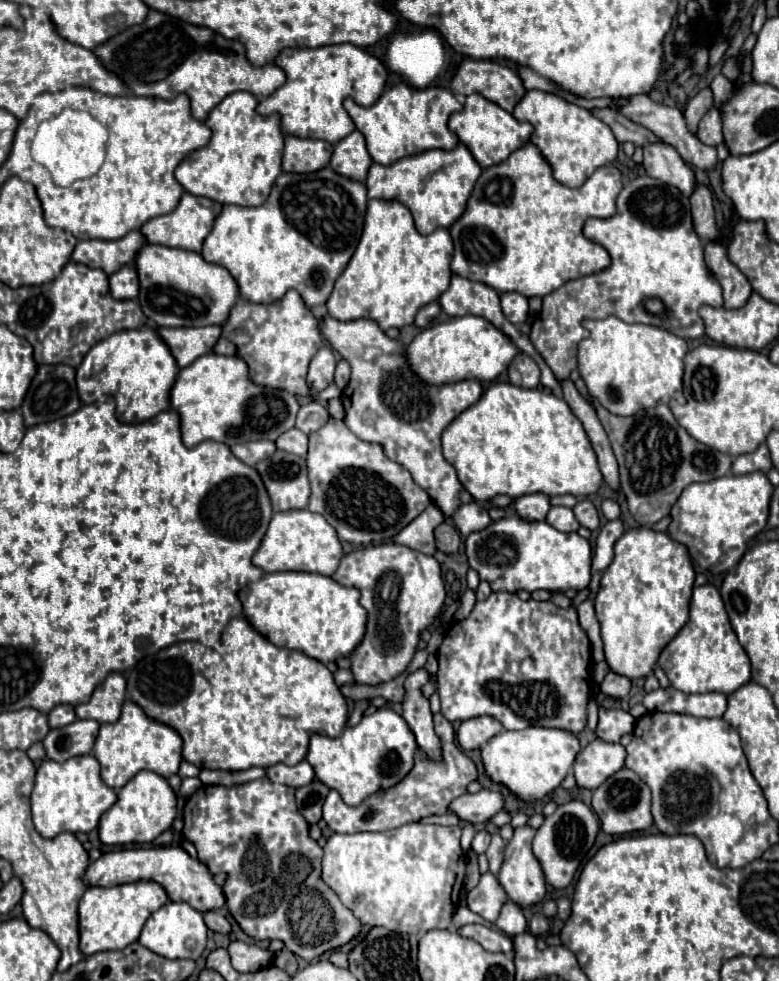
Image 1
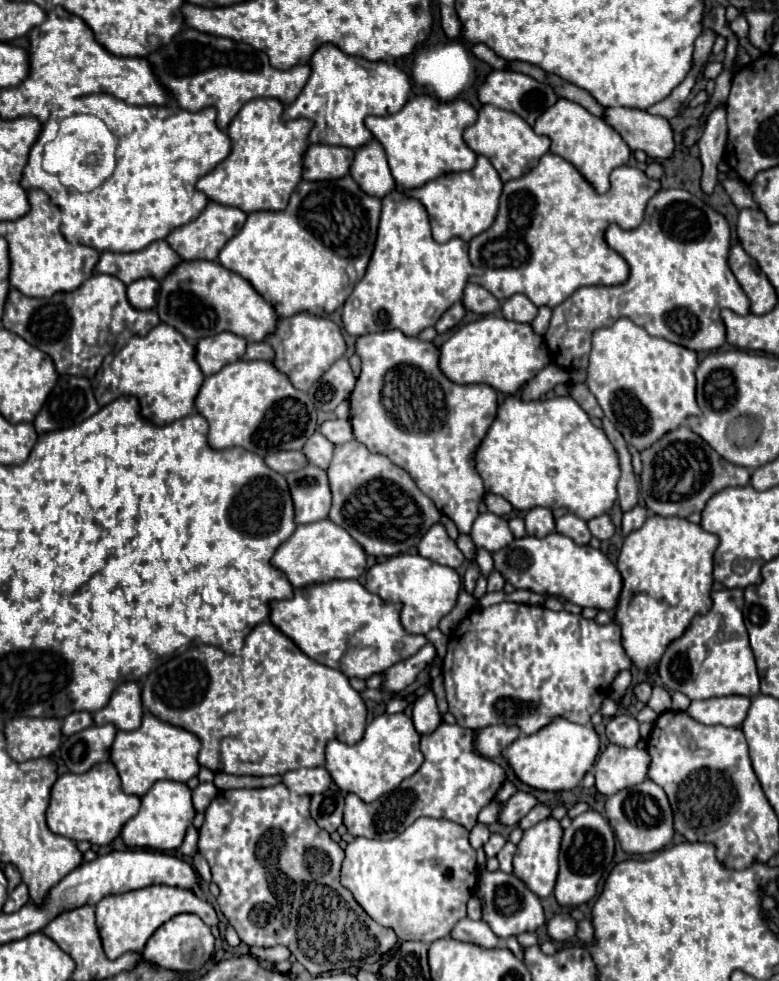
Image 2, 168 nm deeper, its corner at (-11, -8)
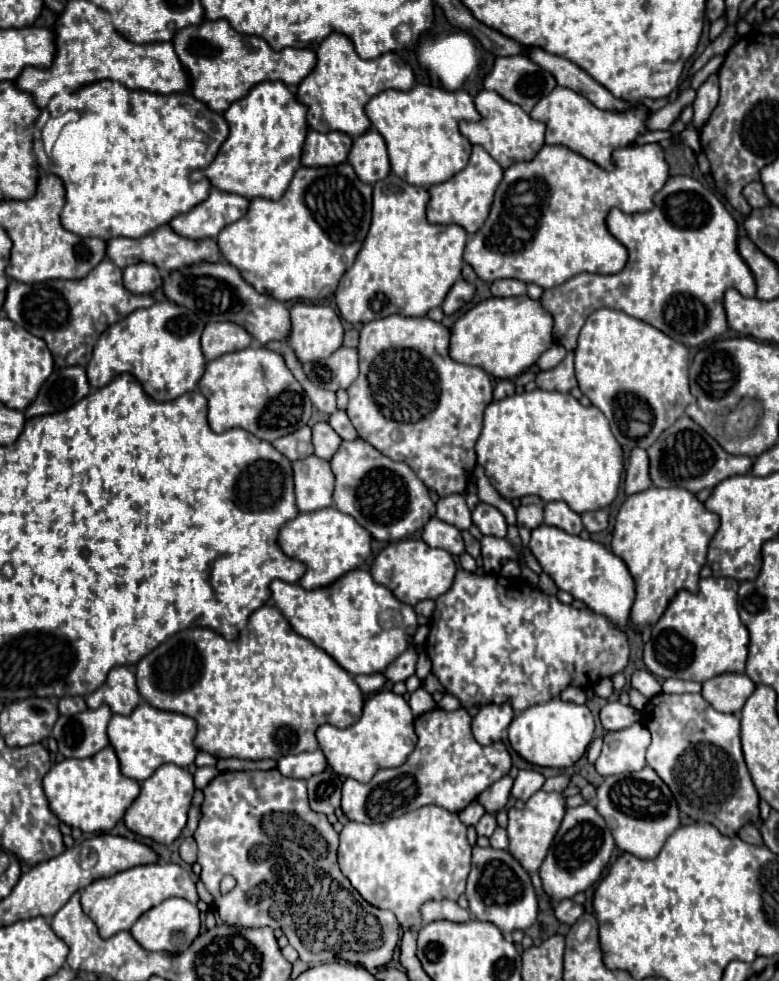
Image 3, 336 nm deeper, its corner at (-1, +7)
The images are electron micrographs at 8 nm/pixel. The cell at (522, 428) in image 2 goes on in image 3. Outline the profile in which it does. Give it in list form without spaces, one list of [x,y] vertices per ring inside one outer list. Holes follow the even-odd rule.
[[[534,389],[494,401],[484,411],[484,427],[476,441],[478,463],[484,467],[492,487],[504,499],[520,499],[538,495],[542,501],[566,501],[576,513],[608,507],[620,489],[624,471],[622,445],[614,439],[610,425],[600,409],[594,405],[580,405],[570,393]]]

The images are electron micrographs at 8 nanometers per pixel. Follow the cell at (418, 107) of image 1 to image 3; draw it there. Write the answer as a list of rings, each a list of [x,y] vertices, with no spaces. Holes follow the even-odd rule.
[[[414,85],[410,91],[382,91],[370,99],[366,115],[388,145],[392,173],[410,185],[426,189],[448,181],[468,165],[472,145],[460,133],[458,117],[460,121],[480,121],[474,99],[466,91],[448,91],[430,85]]]

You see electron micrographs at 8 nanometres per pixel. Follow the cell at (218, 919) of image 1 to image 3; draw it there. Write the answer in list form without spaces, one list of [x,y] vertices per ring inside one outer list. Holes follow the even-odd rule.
[[[148,863],[90,883],[82,891],[82,909],[96,923],[100,937],[108,939],[118,931],[128,931],[142,913],[170,897],[182,897],[190,903],[198,903],[196,885],[190,879],[188,871],[176,863]]]

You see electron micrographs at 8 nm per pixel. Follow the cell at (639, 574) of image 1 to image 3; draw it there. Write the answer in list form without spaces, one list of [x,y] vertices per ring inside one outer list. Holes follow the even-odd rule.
[[[650,487],[624,501],[614,523],[612,551],[628,565],[636,581],[636,601],[630,611],[634,629],[656,623],[680,589],[698,591],[700,569],[706,563],[708,545],[718,527],[720,517],[708,511],[688,489]]]

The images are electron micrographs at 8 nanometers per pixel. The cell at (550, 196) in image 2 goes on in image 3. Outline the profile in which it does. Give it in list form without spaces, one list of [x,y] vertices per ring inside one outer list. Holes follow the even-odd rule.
[[[660,143],[616,149],[614,163],[614,171],[604,171],[594,165],[594,161],[588,161],[580,153],[574,153],[562,145],[544,145],[532,161],[514,163],[504,171],[504,179],[498,185],[486,223],[468,239],[464,261],[470,263],[484,281],[492,283],[496,279],[512,277],[524,283],[536,283],[542,289],[562,285],[582,271],[600,275],[620,273],[628,261],[628,251],[610,235],[606,227],[606,215],[612,207],[620,207],[624,213],[650,211],[654,207],[654,193],[658,193],[658,189],[662,189],[670,177],[670,167],[664,159],[664,149]]]

